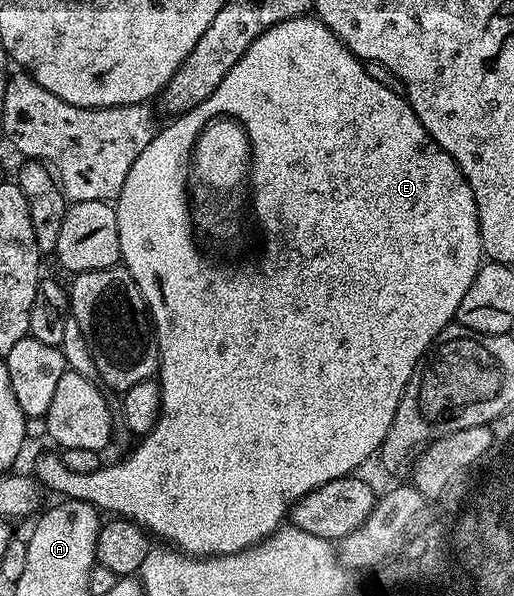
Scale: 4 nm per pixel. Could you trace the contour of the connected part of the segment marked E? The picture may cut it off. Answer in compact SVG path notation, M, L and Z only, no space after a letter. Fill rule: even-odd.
M317 16L297 17L272 27L264 35L258 37L252 47L238 61L236 67L232 71L228 71L228 75L224 75L224 79L216 87L216 91L212 91L212 95L208 95L208 99L204 99L204 103L192 107L187 113L175 116L171 120L174 121L171 125L164 126L162 130L159 128L153 134L151 143L154 144L154 147L158 151L164 151L178 165L178 197L128 197L122 190L116 200L116 208L120 227L121 264L130 272L132 279L136 279L136 283L140 287L140 295L144 295L154 337L158 341L156 380L158 389L162 393L162 406L150 433L145 434L139 440L142 442L123 461L118 461L115 465L103 464L88 475L76 475L72 471L68 471L68 467L62 465L61 456L57 452L40 454L34 461L35 471L33 470L33 472L36 474L37 480L47 490L49 490L48 488L56 489L63 493L61 496L66 499L86 501L103 514L110 513L106 515L117 515L119 518L129 519L135 525L141 526L147 534L155 533L156 536L171 541L174 544L171 546L177 547L183 554L191 557L199 559L227 557L233 553L244 553L256 545L261 545L266 538L274 536L283 528L282 520L285 517L287 520L288 514L298 502L305 499L306 494L314 489L324 487L324 483L328 483L332 479L351 476L362 464L371 460L381 450L384 439L388 435L388 427L392 427L392 419L396 415L400 399L408 387L408 379L412 379L414 368L422 360L422 356L426 354L430 344L438 338L440 331L454 321L456 311L460 307L460 299L464 299L468 287L472 287L472 279L476 279L479 267L484 264L484 254L480 239L476 199L472 195L472 187L468 187L460 167L430 138L428 131L424 131L420 119L412 111L405 96L401 92L393 93L384 82L377 81L366 69L369 68L359 61L356 54L347 45L342 44L342 40L324 22L319 21ZM194 229L198 233L196 237L202 241L192 241L194 235L188 231L194 231ZM208 229L210 229L210 239L206 235Z

